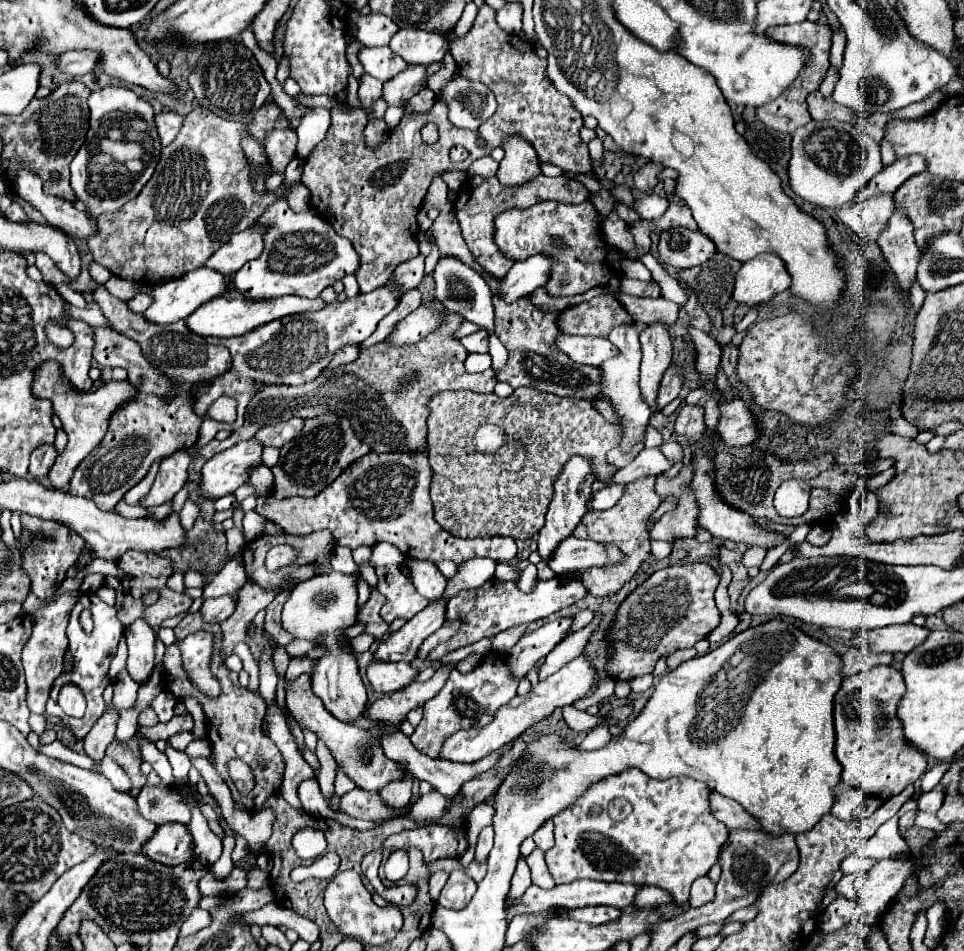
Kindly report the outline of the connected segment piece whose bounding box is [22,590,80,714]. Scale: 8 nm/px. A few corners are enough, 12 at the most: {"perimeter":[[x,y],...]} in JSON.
{"perimeter":[[80,590],[32,616],[22,650],[30,712],[44,714],[64,670],[66,624]]}

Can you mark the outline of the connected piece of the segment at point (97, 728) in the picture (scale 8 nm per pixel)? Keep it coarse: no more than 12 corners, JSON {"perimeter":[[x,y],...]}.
{"perimeter":[[116,710],[104,712],[82,740],[90,758],[104,758],[114,740]]}

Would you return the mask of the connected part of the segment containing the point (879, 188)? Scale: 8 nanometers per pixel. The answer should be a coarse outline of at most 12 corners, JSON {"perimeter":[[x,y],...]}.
{"perimeter":[[920,154],[884,166],[856,200],[894,194],[910,176],[928,168]]}

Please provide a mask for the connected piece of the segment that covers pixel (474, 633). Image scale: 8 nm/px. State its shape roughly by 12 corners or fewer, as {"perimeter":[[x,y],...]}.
{"perimeter":[[578,574],[538,580],[524,594],[514,582],[486,580],[448,602],[464,630],[462,648],[510,626],[572,606],[588,588]]}

